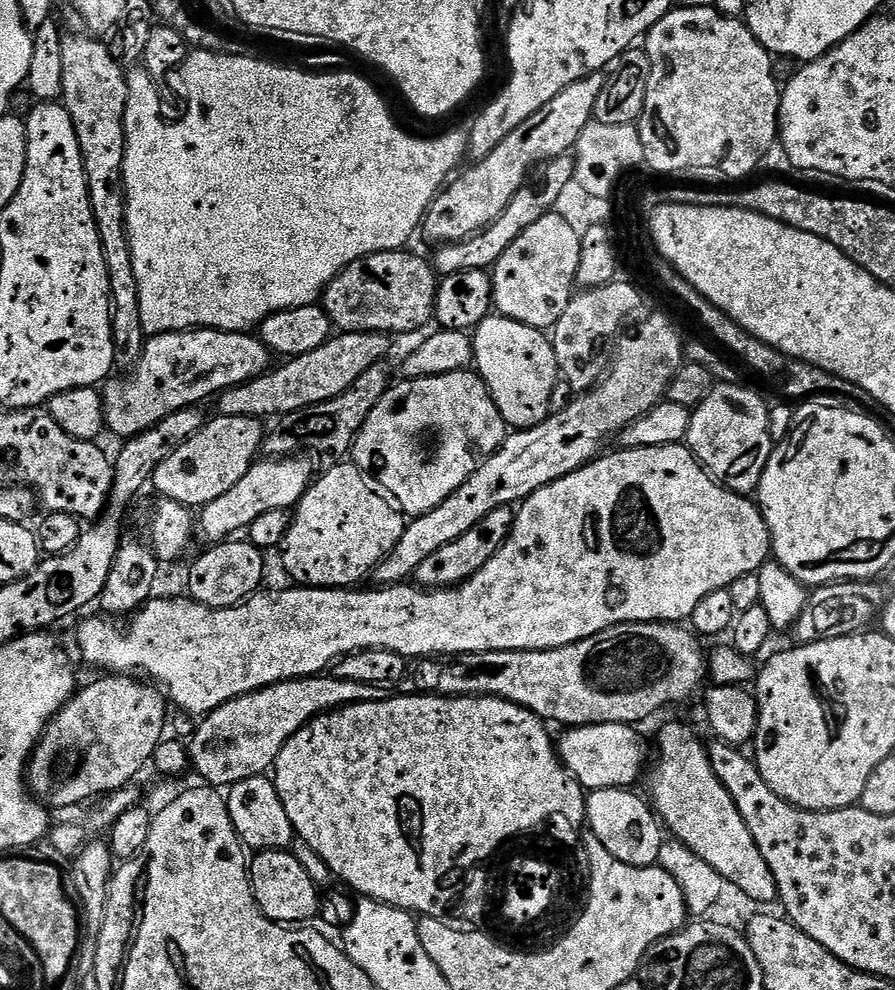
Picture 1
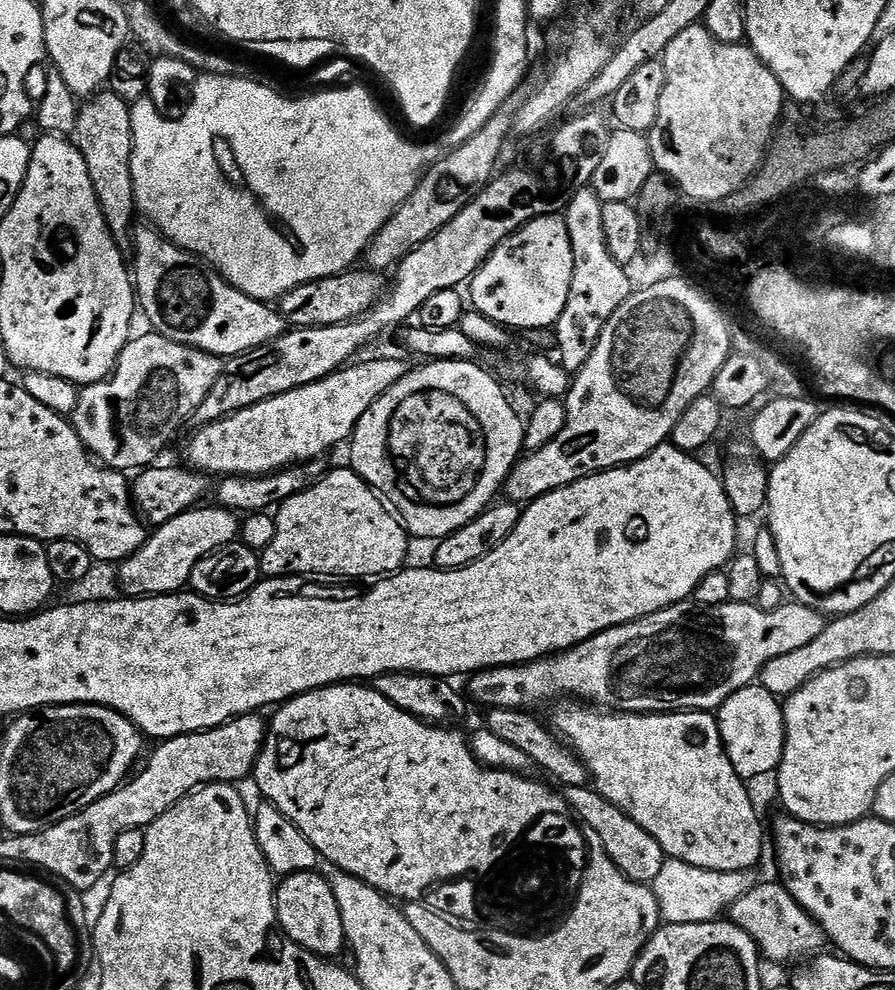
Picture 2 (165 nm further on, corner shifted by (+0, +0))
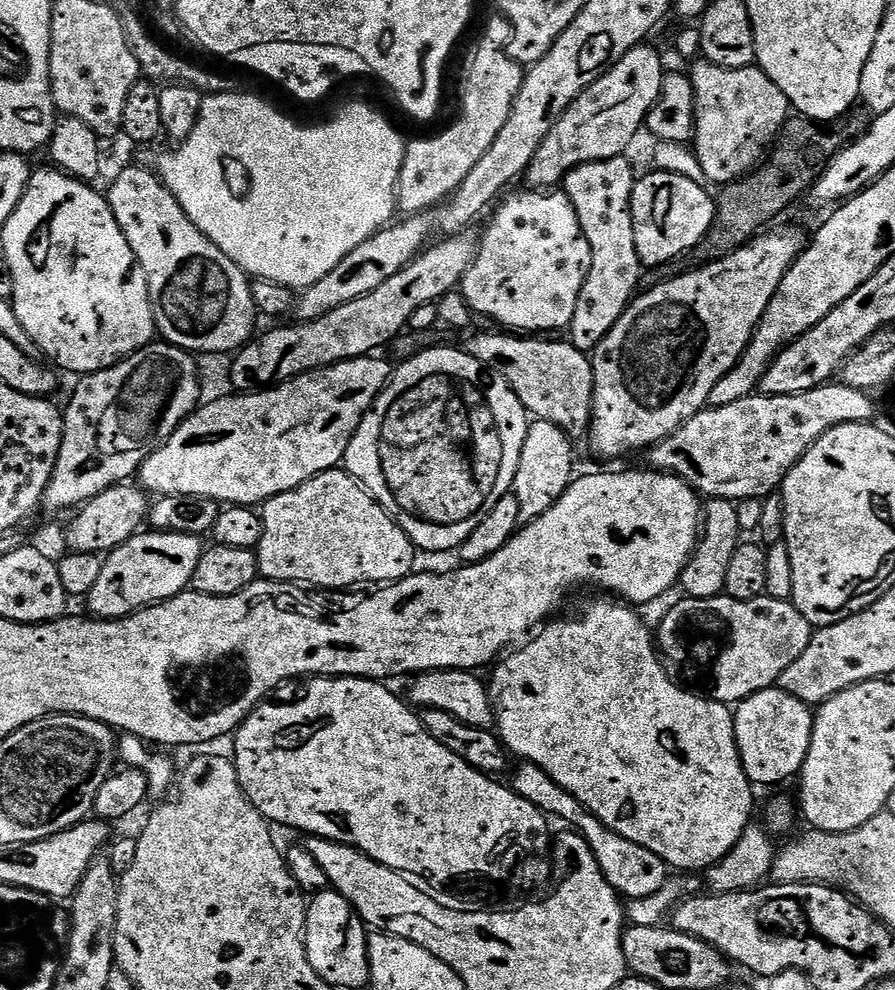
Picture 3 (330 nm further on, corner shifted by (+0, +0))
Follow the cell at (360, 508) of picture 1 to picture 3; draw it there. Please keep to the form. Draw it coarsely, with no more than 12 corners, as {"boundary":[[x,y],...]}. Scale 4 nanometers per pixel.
{"boundary":[[344,470],[264,501],[260,576],[387,586],[418,549]]}

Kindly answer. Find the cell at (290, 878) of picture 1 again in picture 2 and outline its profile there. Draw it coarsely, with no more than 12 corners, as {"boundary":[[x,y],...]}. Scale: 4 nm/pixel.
{"boundary":[[319,871],[276,886],[278,928],[316,956],[345,951],[342,910]]}

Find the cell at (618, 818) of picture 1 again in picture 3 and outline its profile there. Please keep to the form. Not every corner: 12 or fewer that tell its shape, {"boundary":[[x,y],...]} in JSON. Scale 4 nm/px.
{"boundary":[[520,762],[512,791],[590,846],[628,900],[669,883],[658,854],[622,838],[546,770]]}

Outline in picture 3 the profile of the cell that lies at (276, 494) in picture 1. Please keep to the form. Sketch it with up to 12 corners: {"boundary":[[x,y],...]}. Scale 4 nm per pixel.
{"boundary":[[144,530],[104,556],[89,613],[121,620],[191,585],[201,537]]}

